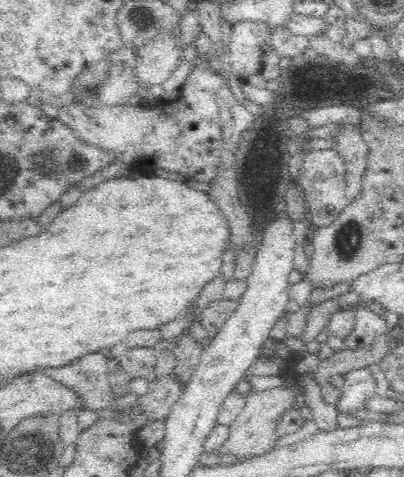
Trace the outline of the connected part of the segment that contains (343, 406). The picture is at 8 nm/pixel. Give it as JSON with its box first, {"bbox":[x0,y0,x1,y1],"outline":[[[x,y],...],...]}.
{"bbox":[335,369,377,416],"outline":[[[357,369],[346,373],[344,382],[335,405],[336,410],[343,415],[359,413],[362,416],[367,411],[369,399],[377,395],[375,379],[365,369]]]}

